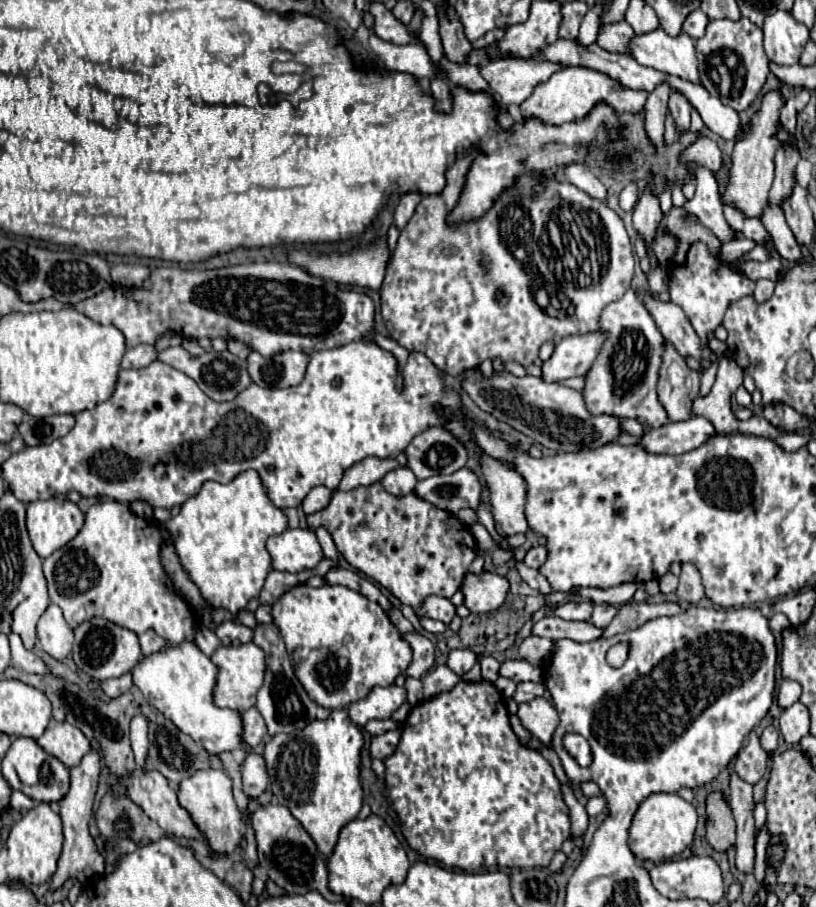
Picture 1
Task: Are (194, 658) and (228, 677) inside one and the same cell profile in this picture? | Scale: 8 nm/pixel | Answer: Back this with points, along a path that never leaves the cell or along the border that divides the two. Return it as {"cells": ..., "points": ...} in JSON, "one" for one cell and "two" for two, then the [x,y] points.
{"cells":"two","points":[[210,656],[211,661],[213,661],[218,669],[217,680],[213,689],[213,703],[217,707],[229,708],[234,712],[242,714]]}

